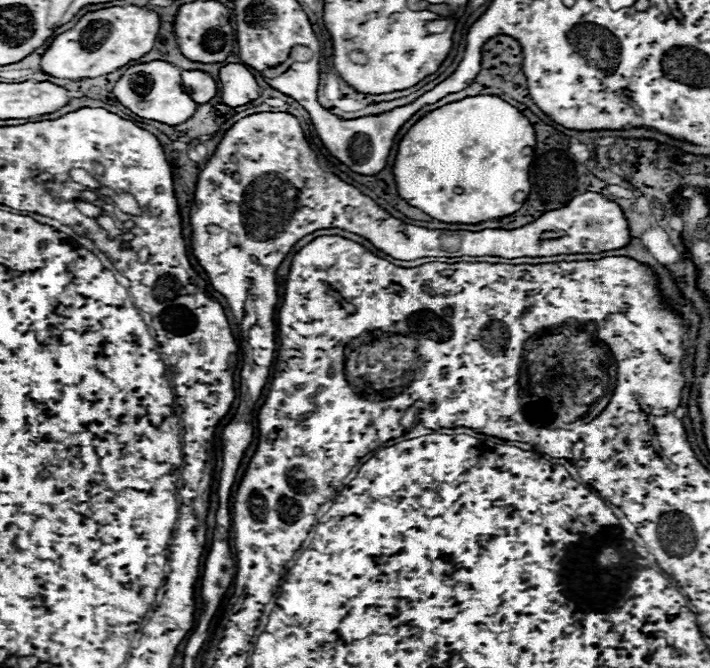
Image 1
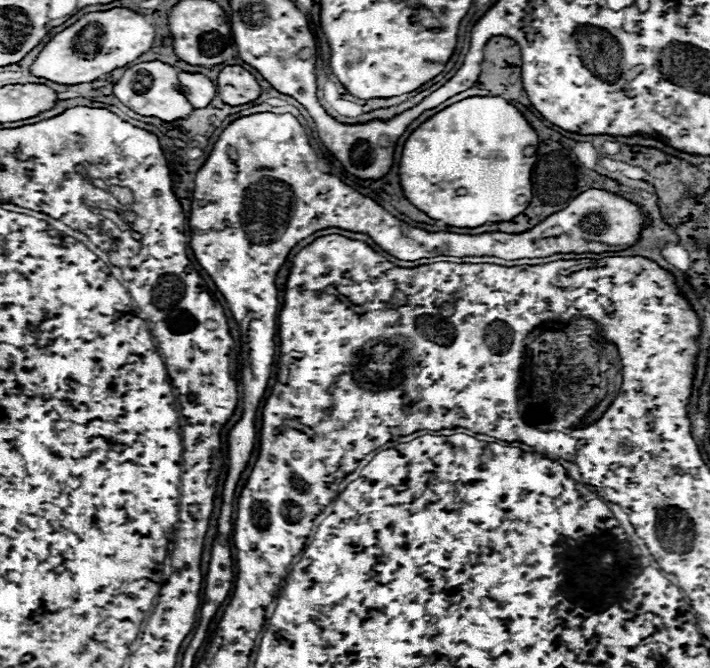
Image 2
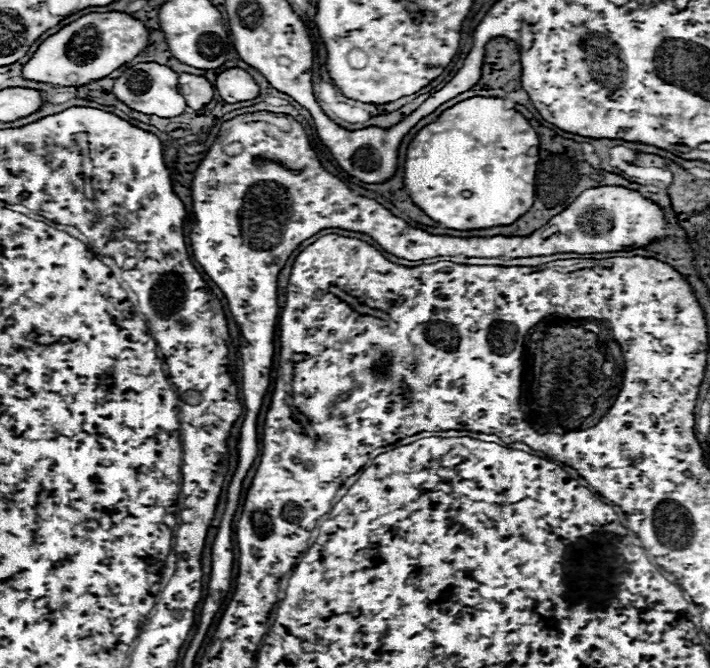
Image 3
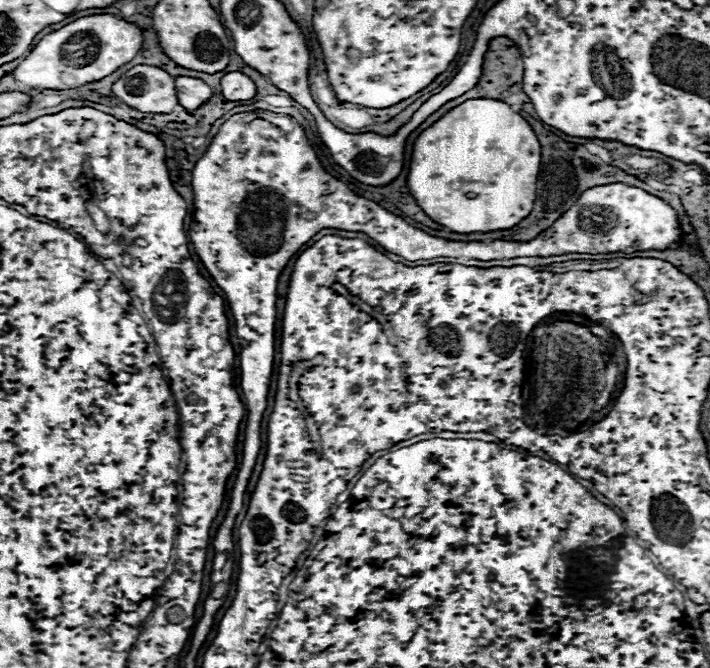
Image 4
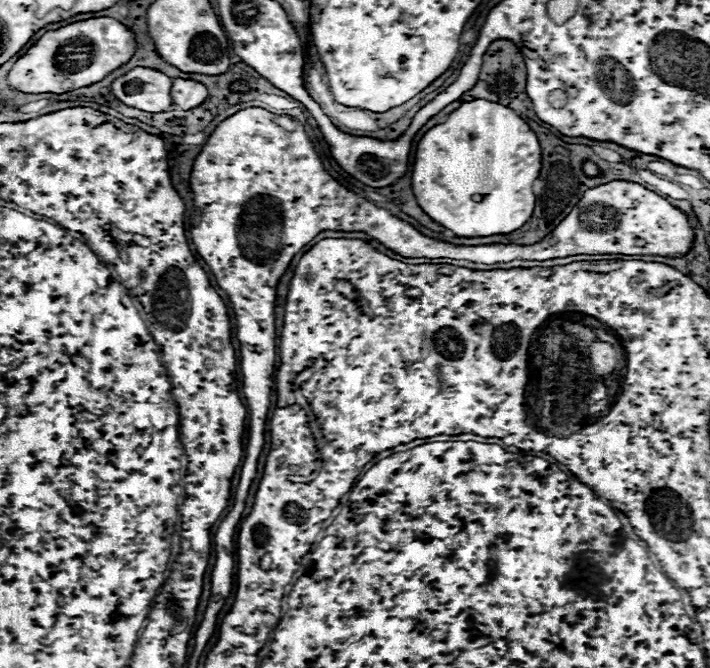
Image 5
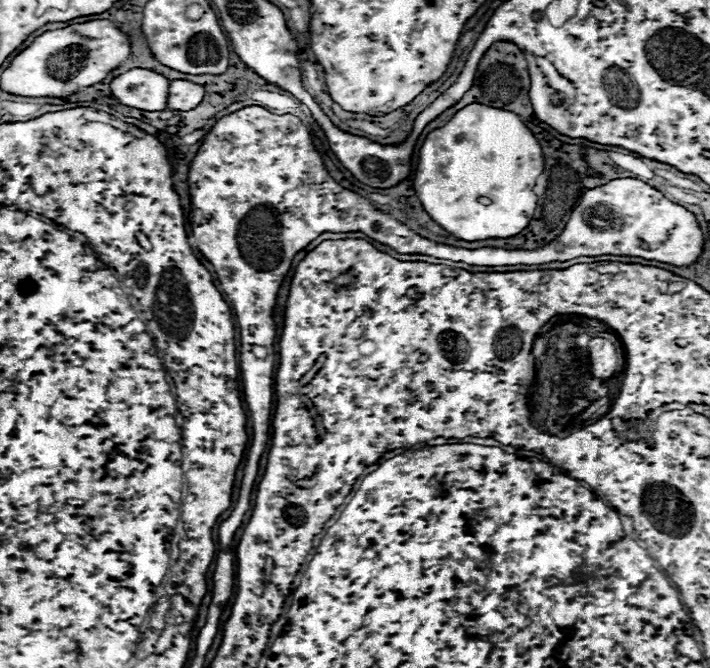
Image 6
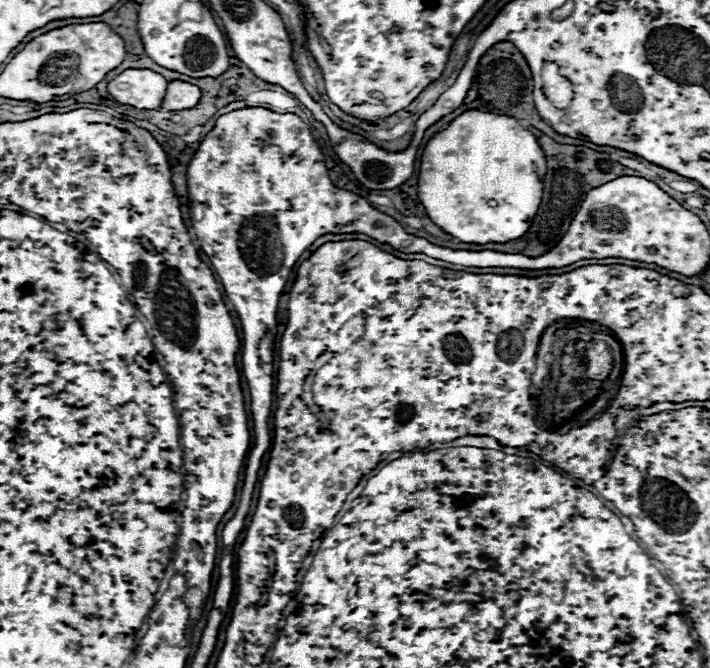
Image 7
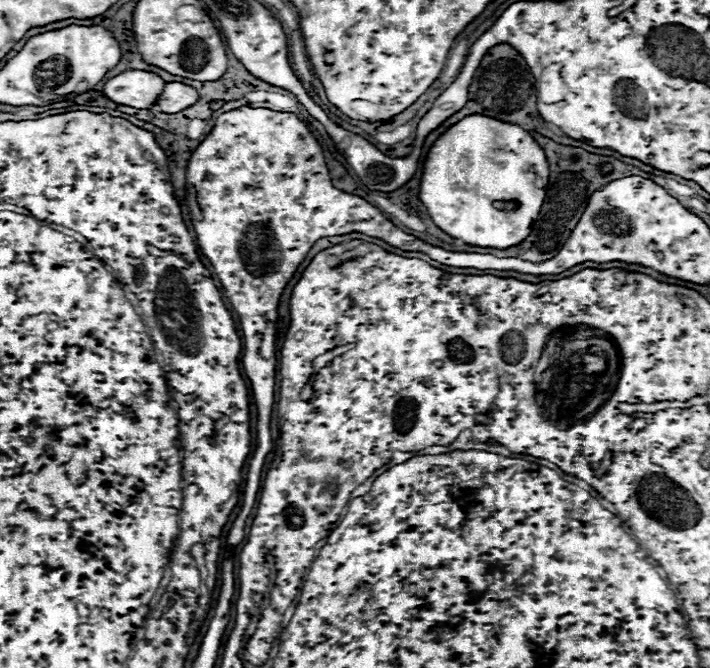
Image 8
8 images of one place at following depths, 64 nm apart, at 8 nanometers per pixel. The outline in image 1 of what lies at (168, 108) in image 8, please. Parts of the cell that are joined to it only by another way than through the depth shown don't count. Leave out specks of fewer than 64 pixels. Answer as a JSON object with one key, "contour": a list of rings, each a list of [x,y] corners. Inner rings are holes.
{"contour":[[[184,70],[182,72],[182,82],[184,82],[188,94],[192,94],[192,100],[196,104],[210,102],[218,92],[218,86],[210,78],[210,74],[200,72],[200,70]]]}

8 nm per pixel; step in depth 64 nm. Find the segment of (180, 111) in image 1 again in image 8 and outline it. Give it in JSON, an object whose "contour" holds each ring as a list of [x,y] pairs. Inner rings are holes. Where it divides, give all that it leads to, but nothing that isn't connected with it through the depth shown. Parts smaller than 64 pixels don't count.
{"contour":[[[128,70],[110,78],[104,84],[102,92],[116,104],[132,106],[138,110],[150,110],[162,94],[164,86],[166,82],[152,72]]]}

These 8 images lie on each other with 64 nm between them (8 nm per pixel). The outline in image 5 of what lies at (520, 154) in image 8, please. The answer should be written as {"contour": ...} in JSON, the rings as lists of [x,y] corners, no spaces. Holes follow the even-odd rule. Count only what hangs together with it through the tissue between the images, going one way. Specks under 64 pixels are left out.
{"contour":[[[472,100],[454,110],[444,124],[430,128],[418,142],[412,192],[420,208],[456,236],[510,234],[534,212],[532,184],[540,168],[542,152],[530,126],[506,106]],[[474,196],[482,196],[482,202],[476,202]]]}

